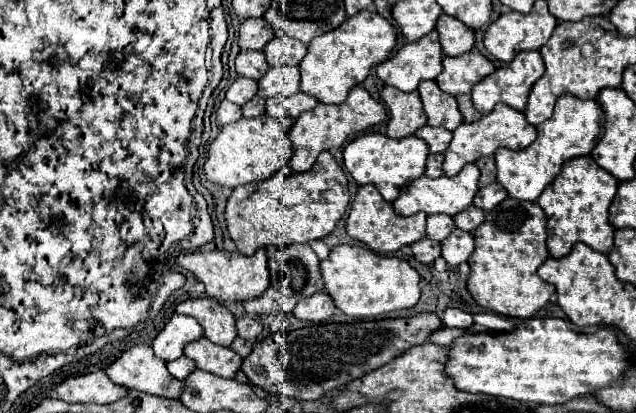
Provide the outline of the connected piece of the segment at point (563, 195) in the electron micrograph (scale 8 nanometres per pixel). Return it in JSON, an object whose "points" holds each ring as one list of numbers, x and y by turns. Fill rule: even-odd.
{"points":[[591,156,569,160,561,174,539,196,537,204,547,216,547,250,551,258,563,258,577,242,587,244,591,250,607,254,613,248,615,228,609,224,609,206,617,192,617,178,599,168]]}

